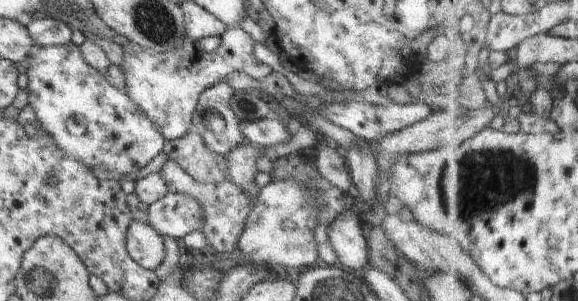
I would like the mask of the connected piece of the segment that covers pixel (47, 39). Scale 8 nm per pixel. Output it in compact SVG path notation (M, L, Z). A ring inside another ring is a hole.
M38 18L26 21L26 26L36 47L60 46L71 42L72 28L56 19Z

